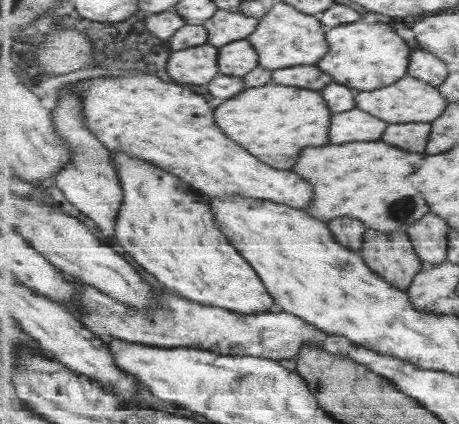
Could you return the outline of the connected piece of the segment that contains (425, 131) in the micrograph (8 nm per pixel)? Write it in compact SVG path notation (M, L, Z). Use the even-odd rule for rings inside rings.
M399 123L393 124L383 136L385 142L401 146L411 152L425 152L433 134L433 123Z

